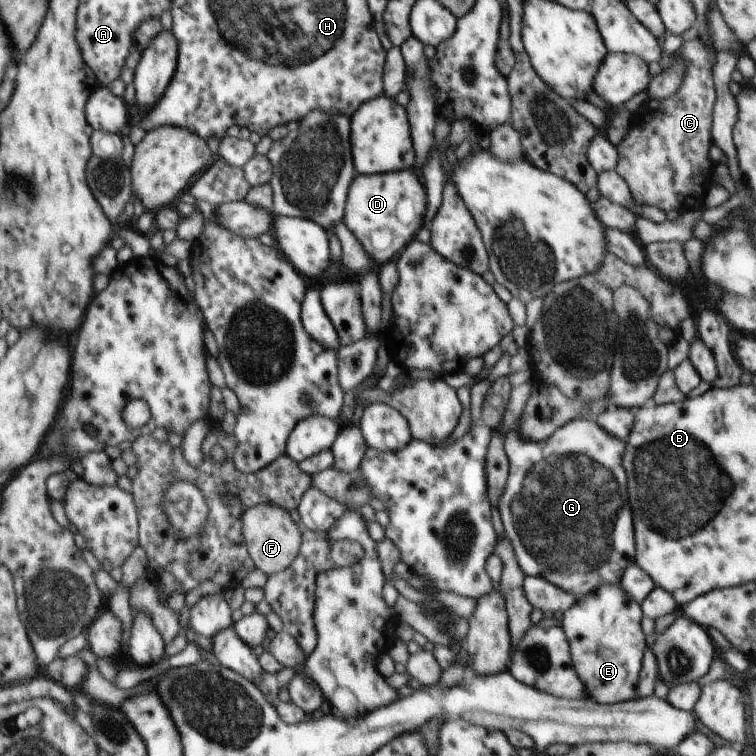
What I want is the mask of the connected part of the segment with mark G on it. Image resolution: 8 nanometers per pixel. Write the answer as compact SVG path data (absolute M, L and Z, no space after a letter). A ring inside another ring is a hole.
M593 418L572 420L540 442L522 440L518 434L518 424L510 430L504 442L509 460L508 479L497 509L508 540L512 542L518 565L525 575L542 576L560 590L574 594L577 599L602 584L620 583L624 570L635 563L636 557L632 510L628 504L626 472L622 468L624 448L626 441L610 436ZM596 462L604 466L602 470L598 468L600 476L604 474L618 480L606 480L606 484L580 484L592 476Z

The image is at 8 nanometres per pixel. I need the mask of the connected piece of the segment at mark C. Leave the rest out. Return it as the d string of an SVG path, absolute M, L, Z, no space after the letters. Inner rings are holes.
M699 38L684 40L673 55L660 62L661 68L674 64L678 54L686 64L682 86L664 100L650 97L635 111L631 129L615 146L620 162L615 172L628 184L638 205L654 206L666 213L678 210L681 214L703 209L708 191L714 185L715 163L709 151L713 146L710 130L716 102L712 68L717 52Z

